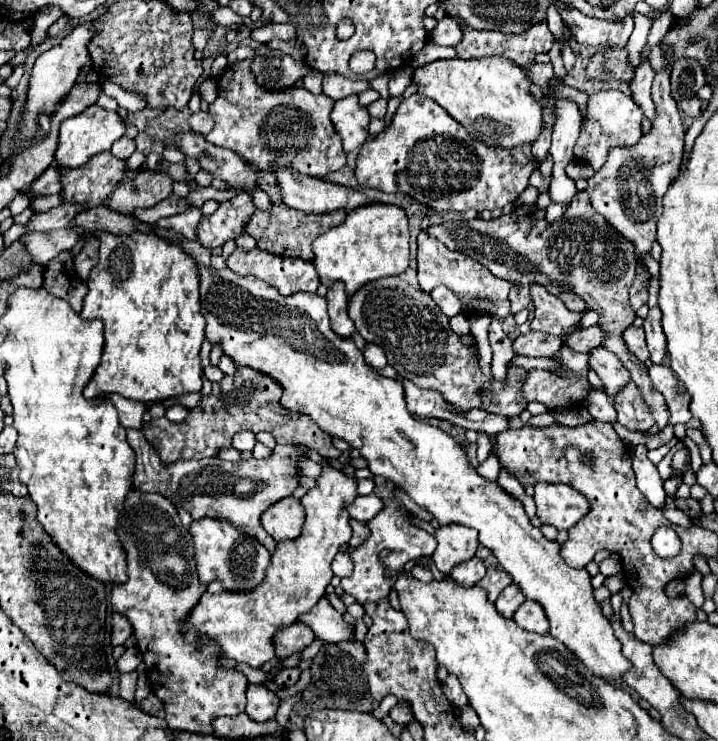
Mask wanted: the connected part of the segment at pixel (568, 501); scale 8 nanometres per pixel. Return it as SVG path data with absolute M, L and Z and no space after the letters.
M535 483L535 503L541 523L555 525L559 531L571 529L589 511L589 501L569 485Z

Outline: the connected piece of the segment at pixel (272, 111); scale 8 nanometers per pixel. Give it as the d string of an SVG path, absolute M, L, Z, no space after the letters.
M251 59L227 67L217 79L217 93L217 99L209 105L209 113L215 119L213 131L205 135L209 143L239 151L241 157L265 173L273 173L275 167L289 167L303 175L319 177L345 165L339 135L329 119L333 99L327 95L313 95L297 85L295 89L281 89L281 93L259 89L255 77L251 77Z

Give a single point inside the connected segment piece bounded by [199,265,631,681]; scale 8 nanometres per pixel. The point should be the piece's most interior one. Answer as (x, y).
(290, 338)

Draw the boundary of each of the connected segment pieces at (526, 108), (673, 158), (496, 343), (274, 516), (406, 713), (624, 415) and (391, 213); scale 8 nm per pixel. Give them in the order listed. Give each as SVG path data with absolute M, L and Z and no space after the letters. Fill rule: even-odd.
M457 57L433 61L429 65L417 67L413 81L419 83L419 93L429 95L429 99L439 103L455 121L459 121L473 139L479 139L487 145L501 145L509 149L525 143L533 145L545 127L543 103L549 101L551 95L545 93L541 99L535 99L529 91L533 85L531 77L523 67L507 61L507 57L473 59L469 73L465 69L465 59Z
M667 61L667 69L653 79L651 99L657 107L657 117L653 121L653 129L649 135L643 135L641 141L633 147L615 147L609 151L605 165L589 179L587 193L591 197L591 207L605 217L605 221L621 235L627 237L635 245L635 259L643 265L643 257L651 253L657 233L657 219L663 209L663 197L679 175L679 167L683 161L683 137L685 129L681 125L677 103L671 97L669 89L669 71L671 61Z
M493 319L489 329L489 342L492 348L491 370L497 381L505 381L507 364L515 354L511 348L512 342L502 328L498 319ZM497 335L497 337L495 337Z
M285 497L283 501L277 501L261 515L265 531L275 541L295 539L301 533L303 525L303 505L299 499Z
M397 703L391 711L389 711L389 717L399 723L399 725L407 725L411 719L413 719L413 713L411 713L411 707L407 703Z
M631 381L627 383L613 399L615 411L617 411L617 421L627 427L629 431L649 431L655 421L653 415L649 413L647 405L643 403L637 385Z
M373 203L351 211L337 229L329 229L313 241L313 265L325 287L341 281L347 295L357 293L369 281L401 275L409 265L409 225L397 205Z

